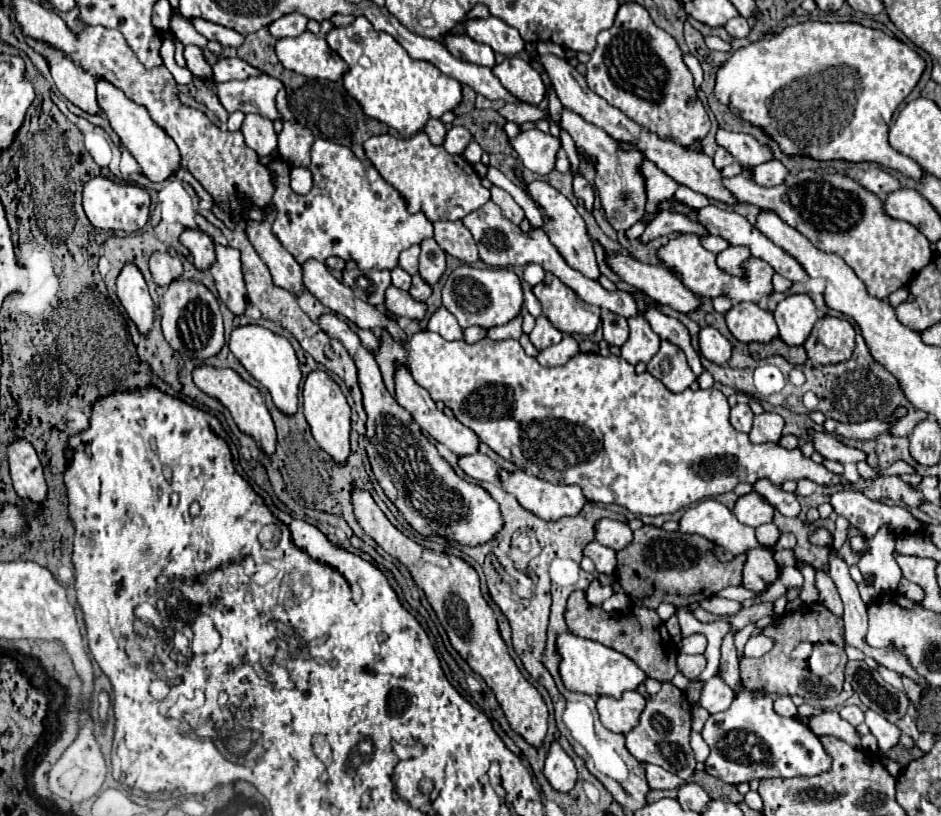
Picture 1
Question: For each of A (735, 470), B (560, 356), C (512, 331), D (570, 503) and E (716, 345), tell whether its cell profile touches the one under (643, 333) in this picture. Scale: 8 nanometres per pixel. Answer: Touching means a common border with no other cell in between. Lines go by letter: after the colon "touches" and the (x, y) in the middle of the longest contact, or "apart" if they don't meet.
A: touches (626, 360)
B: apart
C: apart
D: apart
E: apart

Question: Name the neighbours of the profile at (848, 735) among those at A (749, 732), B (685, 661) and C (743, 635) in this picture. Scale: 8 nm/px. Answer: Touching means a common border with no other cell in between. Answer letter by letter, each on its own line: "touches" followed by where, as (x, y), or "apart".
A: touches (812, 731)
B: apart
C: apart

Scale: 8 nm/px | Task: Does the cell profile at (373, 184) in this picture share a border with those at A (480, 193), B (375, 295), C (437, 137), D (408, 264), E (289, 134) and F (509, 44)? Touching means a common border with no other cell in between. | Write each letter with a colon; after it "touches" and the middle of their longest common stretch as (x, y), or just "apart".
A: touches (398, 192)
B: touches (373, 268)
C: apart
D: touches (406, 249)
E: touches (310, 152)
F: apart

